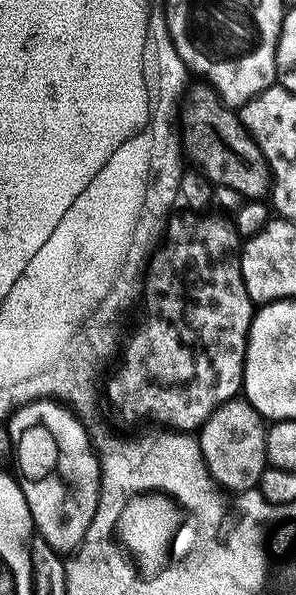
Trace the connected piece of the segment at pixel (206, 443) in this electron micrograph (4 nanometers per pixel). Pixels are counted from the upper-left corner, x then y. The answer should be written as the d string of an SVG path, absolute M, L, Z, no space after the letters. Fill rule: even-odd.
M235 397L220 404L207 417L196 438L202 450L202 459L218 486L230 493L257 488L260 477L268 466L267 430L267 420L244 397Z

